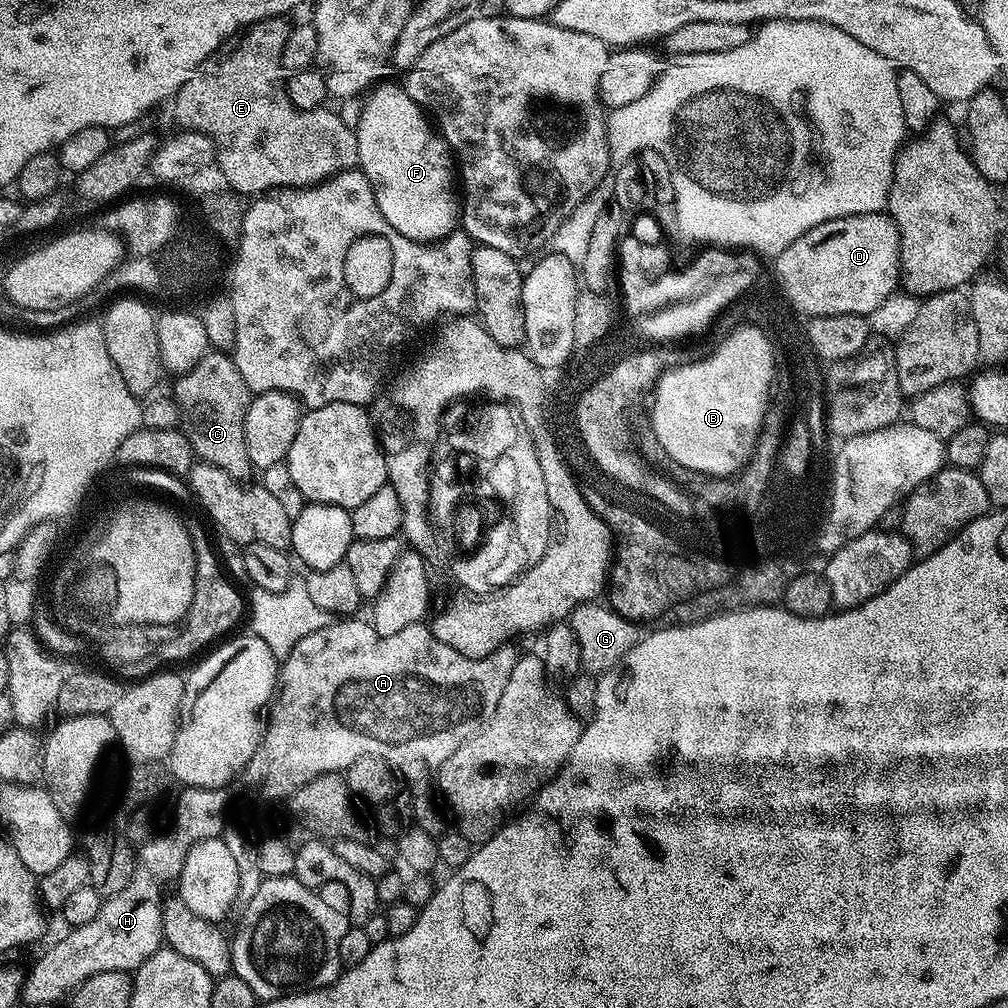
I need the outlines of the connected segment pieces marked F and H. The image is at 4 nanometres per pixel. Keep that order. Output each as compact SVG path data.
M399 83L383 84L373 87L370 95L363 101L361 120L354 129L360 155L359 171L363 172L374 190L378 210L382 210L386 222L390 222L390 226L394 226L398 234L421 242L439 242L457 231L458 221L462 216L458 188L457 185L456 188L452 185L452 176L454 180L453 153L443 136L434 127L433 121L429 119L424 109L418 106L418 102L410 98L410 94L404 87Z
M123 889L118 893L118 898L107 897L101 903L98 915L86 926L77 928L69 927L68 933L61 940L56 940L52 945L47 945L43 949L45 954L50 958L50 994L54 994L57 1002L63 1001L69 994L75 993L86 978L94 974L103 972L127 972L135 973L137 968L150 958L162 946L164 931L162 930L162 914L158 914L158 928L150 926L150 896L148 898L138 898L138 896L126 896L126 890Z

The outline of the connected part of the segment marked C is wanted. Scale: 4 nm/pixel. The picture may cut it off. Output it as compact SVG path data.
M215 350L209 351L190 369L179 377L174 399L180 405L179 427L192 446L192 451L203 463L224 470L237 482L248 482L254 475L250 454L246 454L246 410L250 393L238 366L231 355Z

